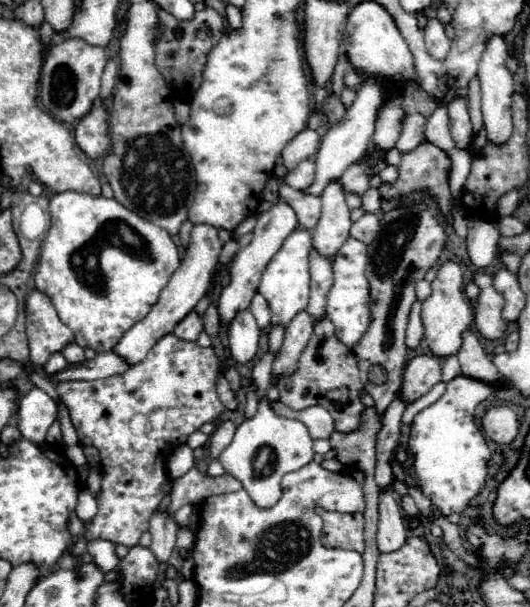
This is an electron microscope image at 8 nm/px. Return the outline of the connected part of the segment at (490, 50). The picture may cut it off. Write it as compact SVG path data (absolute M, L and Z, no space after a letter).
M491 36L483 58L479 62L479 80L481 80L481 108L483 108L483 122L487 128L487 138L495 144L503 144L507 142L507 138L511 136L513 130L513 122L511 122L511 94L513 94L513 76L509 74L505 60L509 58L507 52L507 42L503 36Z

